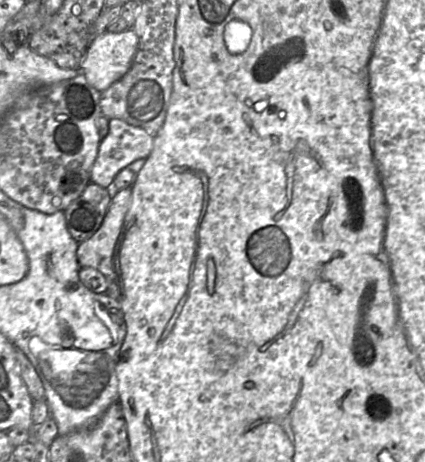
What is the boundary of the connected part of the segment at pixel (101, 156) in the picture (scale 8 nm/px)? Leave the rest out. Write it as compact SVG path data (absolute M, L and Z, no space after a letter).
M109 119L108 133L101 139L97 156L90 171L90 181L105 189L112 189L112 182L119 171L138 159L146 159L153 148L154 136L144 129L127 122Z

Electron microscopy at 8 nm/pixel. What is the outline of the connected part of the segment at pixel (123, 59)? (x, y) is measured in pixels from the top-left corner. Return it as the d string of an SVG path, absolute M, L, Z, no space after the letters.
M132 29L120 33L103 32L89 45L85 58L80 65L80 72L87 83L102 92L118 81L129 70L138 49L138 37Z

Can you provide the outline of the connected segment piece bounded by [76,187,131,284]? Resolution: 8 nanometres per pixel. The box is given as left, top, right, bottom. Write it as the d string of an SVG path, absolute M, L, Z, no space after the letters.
M131 187L113 190L112 198L98 230L78 243L76 256L81 267L93 267L110 282L116 282L113 268L114 248L131 204Z

